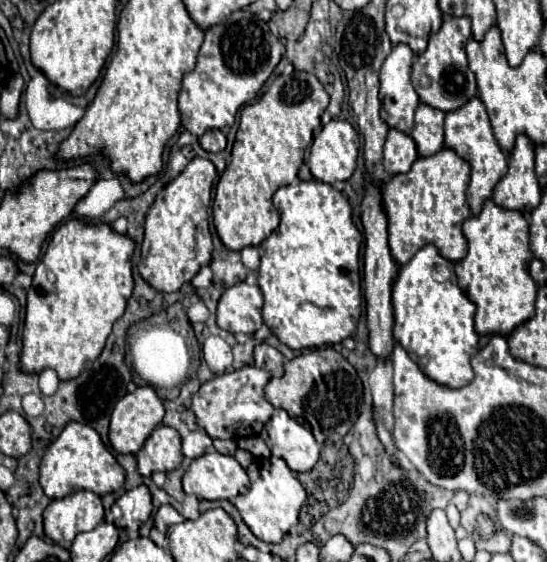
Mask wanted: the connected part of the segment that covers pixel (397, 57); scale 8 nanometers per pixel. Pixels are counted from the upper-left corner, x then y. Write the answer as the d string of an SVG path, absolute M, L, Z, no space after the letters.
M394 44L392 52L384 60L384 70L380 72L380 116L392 128L410 134L414 124L414 112L420 102L410 74L412 74L414 52L408 44Z

